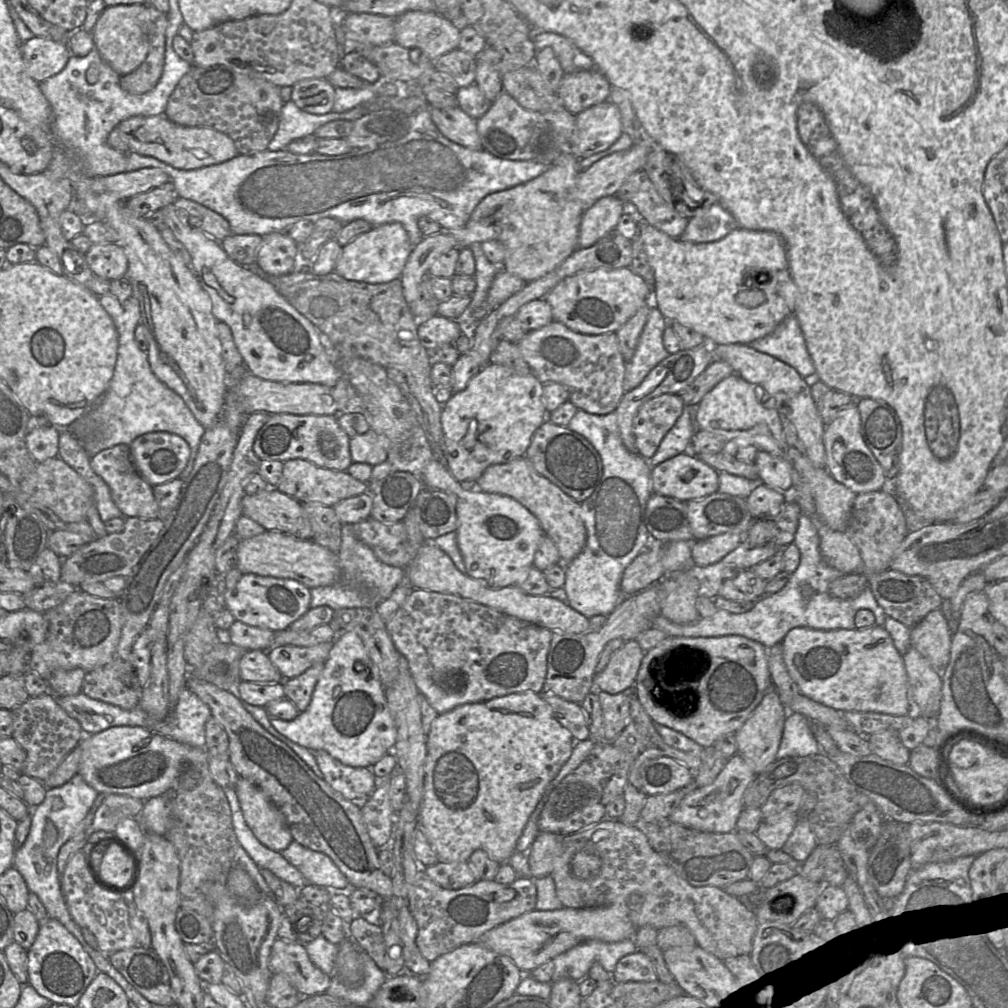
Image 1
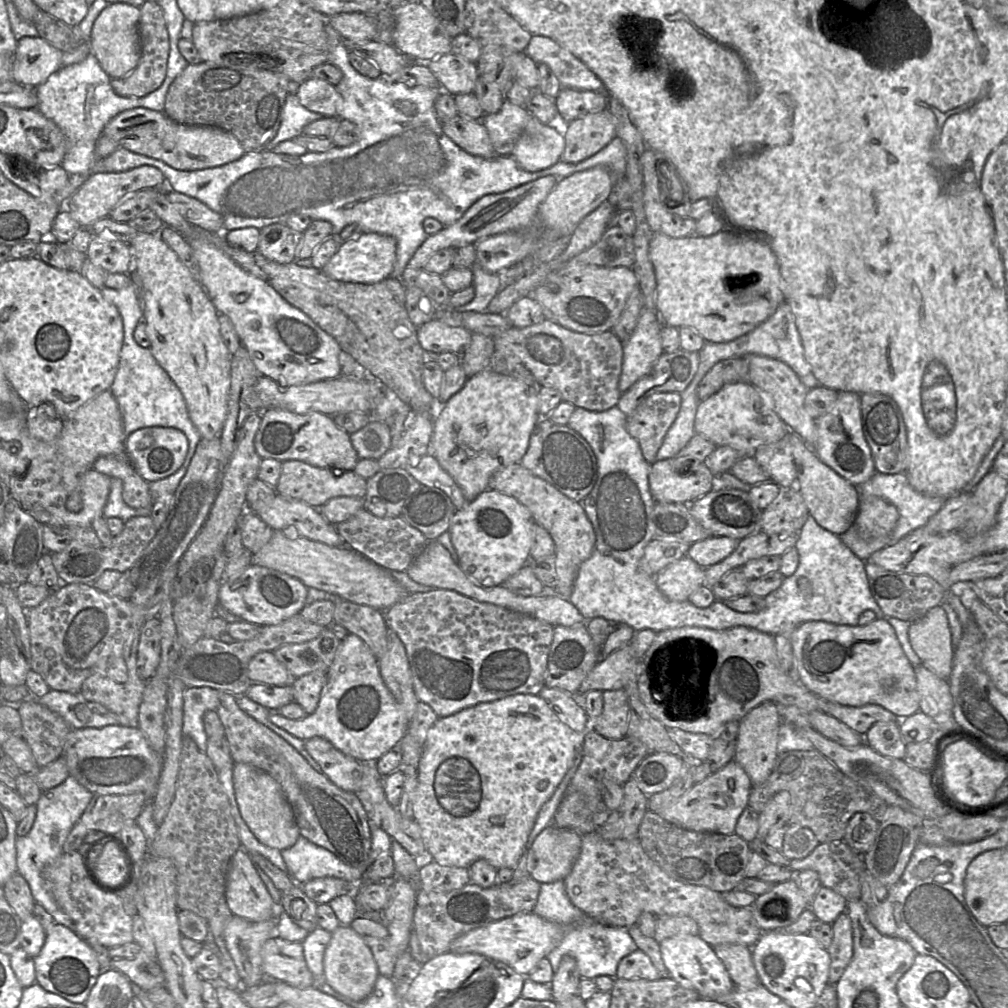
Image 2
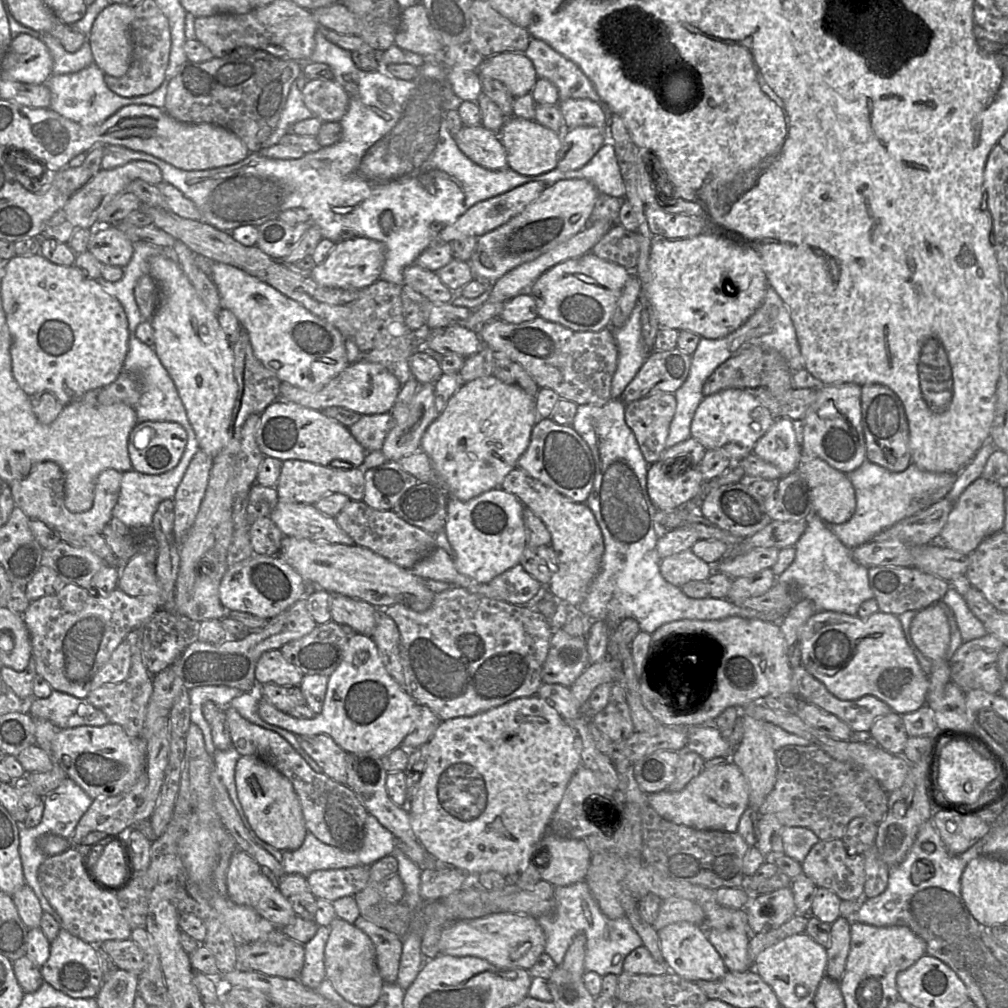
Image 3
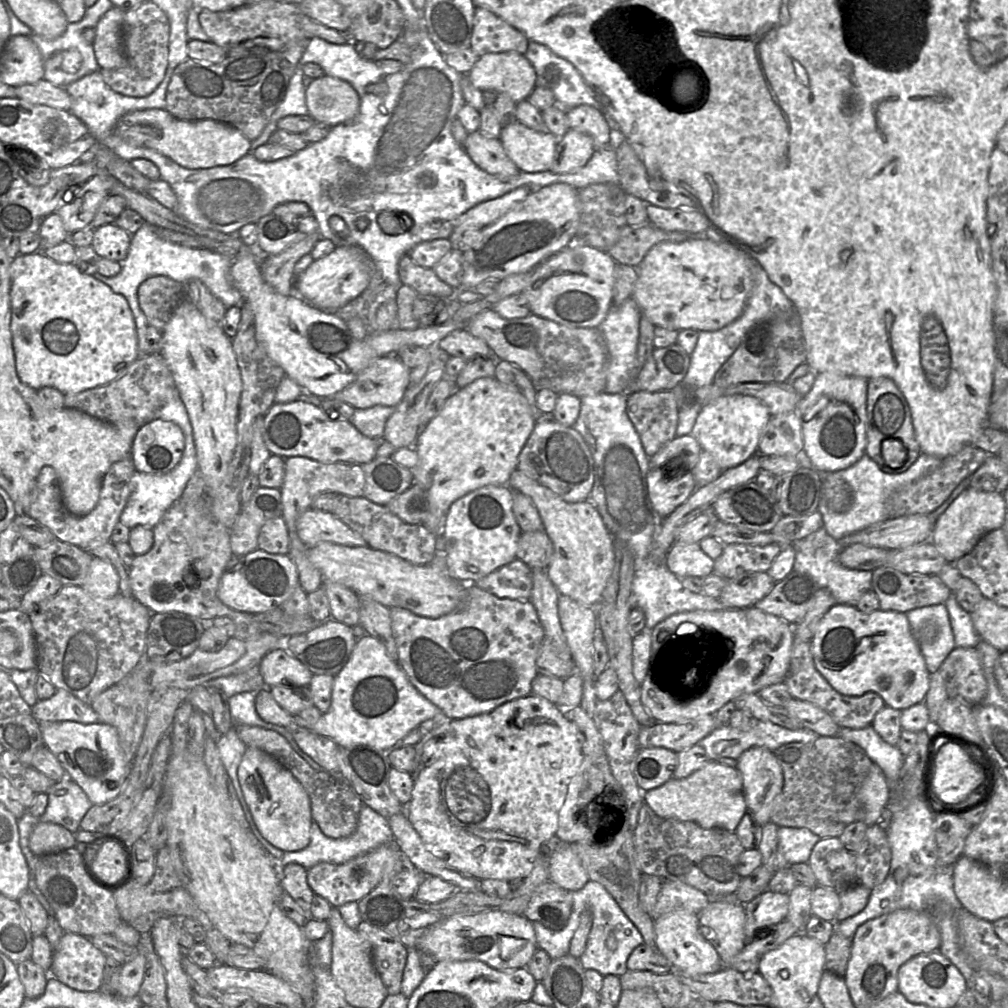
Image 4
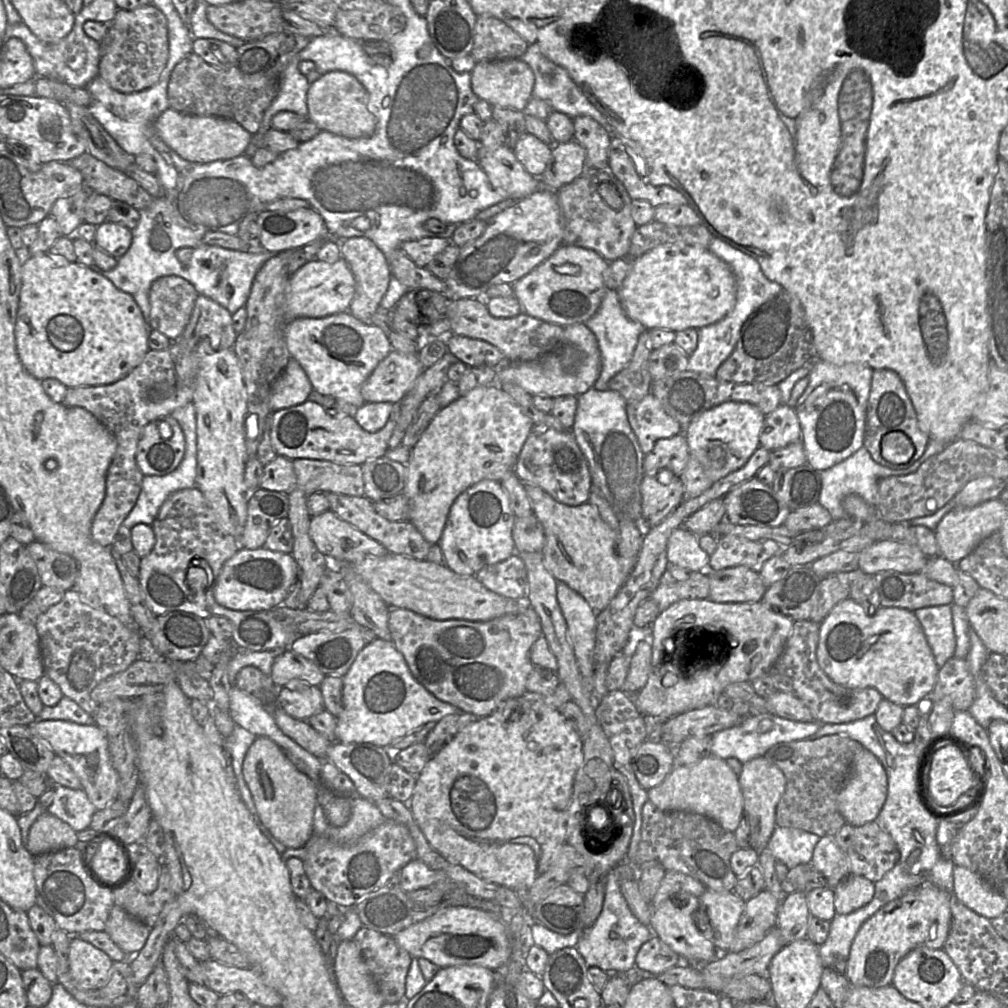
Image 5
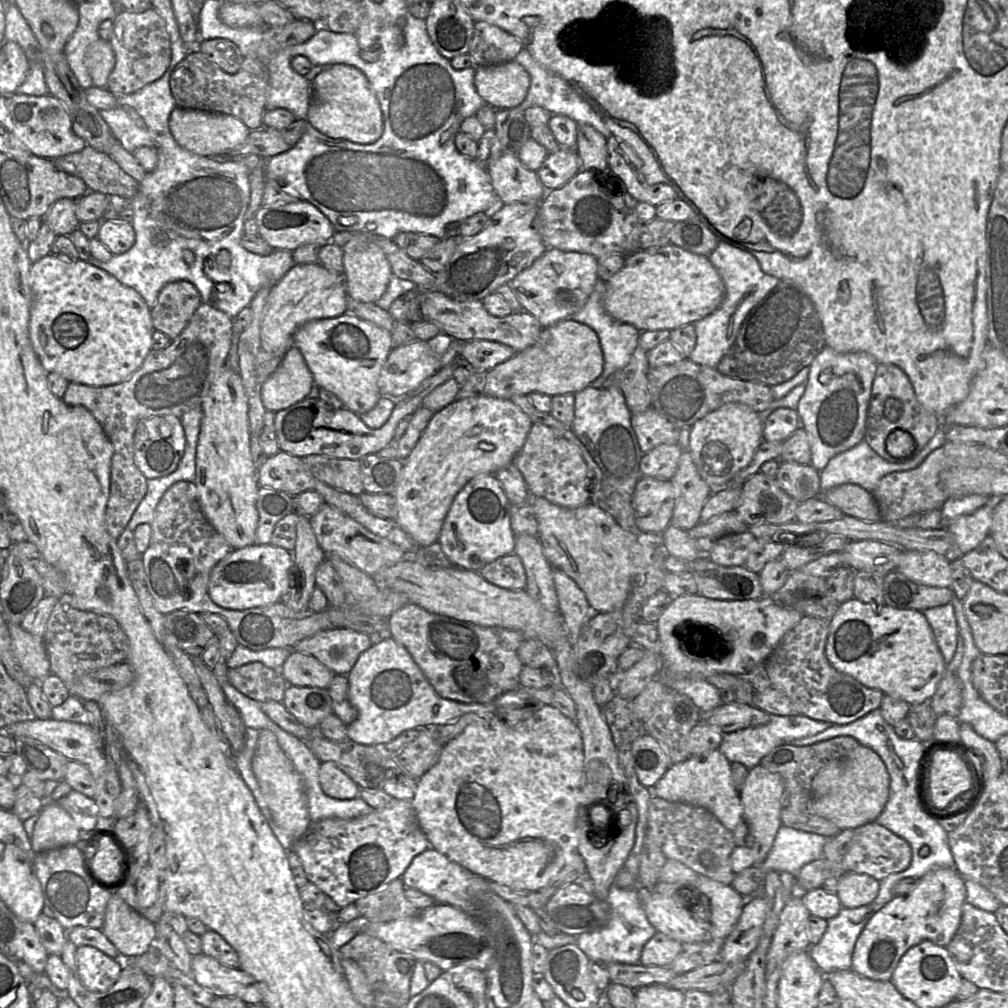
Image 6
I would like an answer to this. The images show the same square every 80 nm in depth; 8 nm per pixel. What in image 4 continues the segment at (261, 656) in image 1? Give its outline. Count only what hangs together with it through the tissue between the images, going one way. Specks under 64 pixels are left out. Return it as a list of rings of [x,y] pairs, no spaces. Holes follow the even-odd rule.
[[[283,648],[269,651],[259,663],[264,685],[271,688],[280,684],[308,687],[313,673]]]

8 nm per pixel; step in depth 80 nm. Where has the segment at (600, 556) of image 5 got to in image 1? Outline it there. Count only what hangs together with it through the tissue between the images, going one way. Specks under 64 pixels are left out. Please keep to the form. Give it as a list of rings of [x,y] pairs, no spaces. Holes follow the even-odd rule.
[[[525,457],[490,465],[476,481],[476,487],[486,493],[511,497],[531,512],[538,519],[543,533],[556,545],[561,563],[566,565],[584,549],[587,533],[581,518],[581,504],[540,475]]]

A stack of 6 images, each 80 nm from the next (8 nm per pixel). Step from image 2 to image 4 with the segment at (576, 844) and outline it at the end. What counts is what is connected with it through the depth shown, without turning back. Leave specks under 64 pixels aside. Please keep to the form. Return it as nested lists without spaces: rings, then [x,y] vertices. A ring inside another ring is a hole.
[[[558,844],[549,858],[549,881],[574,892],[589,881],[578,854],[570,844]]]

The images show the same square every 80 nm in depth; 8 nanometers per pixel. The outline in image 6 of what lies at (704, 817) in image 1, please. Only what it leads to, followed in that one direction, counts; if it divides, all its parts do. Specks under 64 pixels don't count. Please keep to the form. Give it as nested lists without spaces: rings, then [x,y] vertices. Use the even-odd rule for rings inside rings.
[[[719,749],[672,764],[651,790],[654,796],[665,800],[688,803],[707,809],[732,832],[743,819],[744,809],[740,793],[733,781],[731,763]]]

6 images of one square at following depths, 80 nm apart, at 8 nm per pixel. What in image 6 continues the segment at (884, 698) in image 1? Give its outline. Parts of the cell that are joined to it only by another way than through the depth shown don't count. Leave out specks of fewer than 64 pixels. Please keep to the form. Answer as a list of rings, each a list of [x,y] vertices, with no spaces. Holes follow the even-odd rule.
[[[856,598],[841,603],[829,621],[825,655],[837,671],[909,705],[930,701],[947,669],[922,611],[872,606]]]

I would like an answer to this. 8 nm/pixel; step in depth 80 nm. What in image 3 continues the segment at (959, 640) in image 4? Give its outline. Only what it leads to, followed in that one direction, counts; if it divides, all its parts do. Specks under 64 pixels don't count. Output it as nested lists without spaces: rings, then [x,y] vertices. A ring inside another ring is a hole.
[[[949,586],[941,602],[952,610],[963,642],[980,638],[987,633],[984,624],[972,614],[964,598],[954,588]]]

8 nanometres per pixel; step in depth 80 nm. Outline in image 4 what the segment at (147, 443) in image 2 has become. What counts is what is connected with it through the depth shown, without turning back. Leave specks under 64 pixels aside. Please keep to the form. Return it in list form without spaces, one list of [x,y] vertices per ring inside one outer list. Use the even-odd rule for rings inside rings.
[[[154,419],[135,434],[131,457],[137,472],[163,475],[180,461],[185,446],[181,428],[172,421]]]

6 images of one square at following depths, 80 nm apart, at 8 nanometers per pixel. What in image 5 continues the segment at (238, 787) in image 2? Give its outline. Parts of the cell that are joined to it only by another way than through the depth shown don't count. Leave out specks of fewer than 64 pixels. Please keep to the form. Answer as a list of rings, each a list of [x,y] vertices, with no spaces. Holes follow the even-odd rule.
[[[258,736],[243,761],[243,776],[263,826],[286,848],[304,847],[313,837],[317,784],[301,772],[273,740]]]

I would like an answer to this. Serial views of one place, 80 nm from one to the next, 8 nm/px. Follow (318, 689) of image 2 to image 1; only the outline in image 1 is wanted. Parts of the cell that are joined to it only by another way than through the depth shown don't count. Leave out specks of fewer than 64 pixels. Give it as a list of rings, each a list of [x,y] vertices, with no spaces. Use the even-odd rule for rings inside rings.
[[[323,663],[315,664],[299,676],[282,682],[285,698],[292,701],[300,713],[309,707],[313,691],[323,668]]]

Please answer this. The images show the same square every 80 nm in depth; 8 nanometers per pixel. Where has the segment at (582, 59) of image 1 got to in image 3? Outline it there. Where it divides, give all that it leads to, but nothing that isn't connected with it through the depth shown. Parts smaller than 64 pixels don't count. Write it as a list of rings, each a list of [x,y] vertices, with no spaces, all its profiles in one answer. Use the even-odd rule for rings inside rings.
[[[531,37],[524,54],[532,61],[538,78],[545,78],[557,87],[559,101],[590,99],[602,106],[603,100],[578,65],[545,41]]]

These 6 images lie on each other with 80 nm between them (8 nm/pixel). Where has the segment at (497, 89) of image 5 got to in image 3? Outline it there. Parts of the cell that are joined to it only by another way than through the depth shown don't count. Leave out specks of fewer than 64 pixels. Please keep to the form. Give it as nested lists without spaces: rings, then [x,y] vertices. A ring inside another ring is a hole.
[[[503,52],[486,57],[477,70],[481,77],[502,82],[515,98],[531,93],[538,80],[532,61],[523,52]]]

